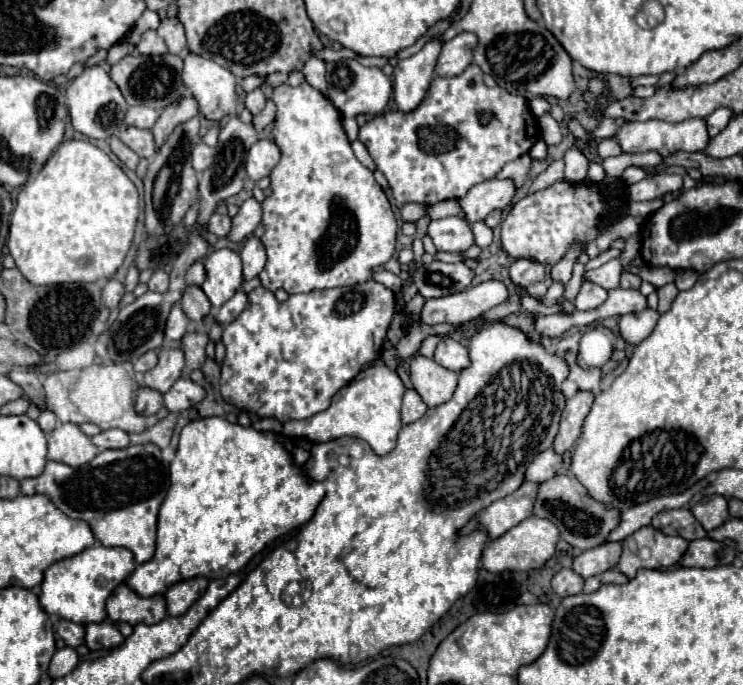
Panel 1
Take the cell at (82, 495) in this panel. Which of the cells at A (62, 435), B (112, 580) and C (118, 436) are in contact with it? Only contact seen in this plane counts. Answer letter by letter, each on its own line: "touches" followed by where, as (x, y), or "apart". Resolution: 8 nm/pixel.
A: touches (72, 465)
B: touches (121, 547)
C: touches (115, 448)

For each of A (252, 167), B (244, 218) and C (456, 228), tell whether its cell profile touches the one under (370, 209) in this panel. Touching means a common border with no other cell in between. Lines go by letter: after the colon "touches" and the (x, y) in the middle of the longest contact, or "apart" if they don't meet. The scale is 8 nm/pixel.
A: touches (280, 154)
B: touches (261, 213)
C: apart

